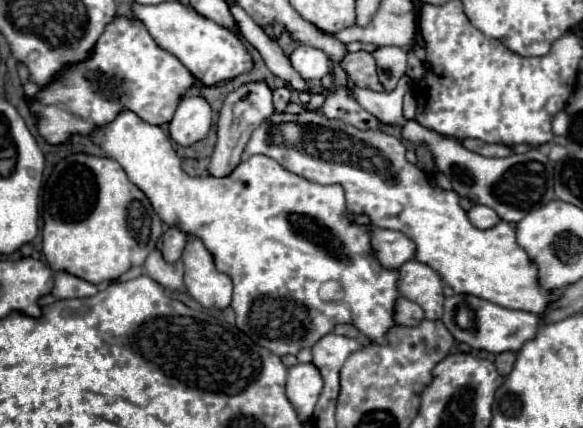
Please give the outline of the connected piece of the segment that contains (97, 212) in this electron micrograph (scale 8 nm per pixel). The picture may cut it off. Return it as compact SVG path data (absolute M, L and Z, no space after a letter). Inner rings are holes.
M86 153L70 155L60 161L50 173L44 187L44 249L48 265L52 271L64 271L76 275L88 283L102 283L108 279L118 279L128 269L138 267L148 257L152 247L158 247L162 237L162 221L154 213L148 197L126 177L126 171L114 159L94 157Z

